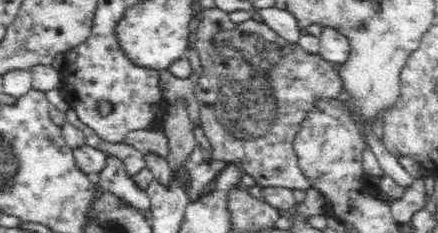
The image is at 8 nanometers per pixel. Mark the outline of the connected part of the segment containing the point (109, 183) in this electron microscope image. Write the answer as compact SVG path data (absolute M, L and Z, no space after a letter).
M108 155L105 167L96 176L96 183L99 187L105 188L106 191L113 191L114 195L131 206L141 211L151 208L151 199L148 197L147 191L141 190L135 185L118 157Z

